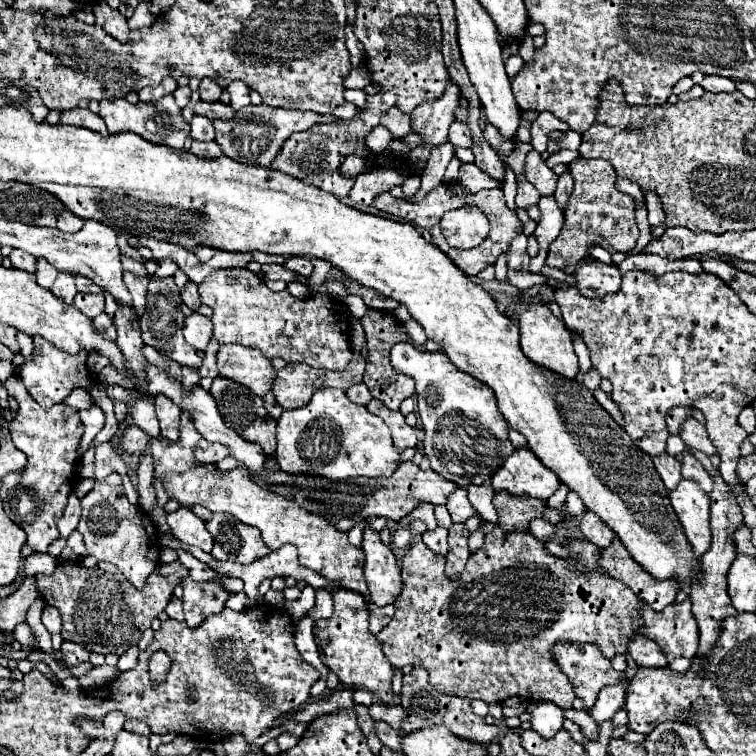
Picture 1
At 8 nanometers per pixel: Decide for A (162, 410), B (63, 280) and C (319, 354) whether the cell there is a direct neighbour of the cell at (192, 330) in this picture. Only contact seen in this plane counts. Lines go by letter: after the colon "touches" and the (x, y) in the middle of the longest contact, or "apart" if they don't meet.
A: apart
B: apart
C: touches (212, 326)

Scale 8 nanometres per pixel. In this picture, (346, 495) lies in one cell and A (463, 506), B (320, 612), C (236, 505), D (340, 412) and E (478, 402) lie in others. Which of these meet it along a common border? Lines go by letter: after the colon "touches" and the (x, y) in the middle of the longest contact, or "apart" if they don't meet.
A: touches (450, 495)
B: apart
C: touches (307, 509)
D: touches (347, 478)
E: touches (444, 477)

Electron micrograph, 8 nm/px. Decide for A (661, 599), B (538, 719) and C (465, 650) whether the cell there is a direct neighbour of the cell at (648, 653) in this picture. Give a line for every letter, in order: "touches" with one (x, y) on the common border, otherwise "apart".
A: apart
B: apart
C: touches (631, 640)

